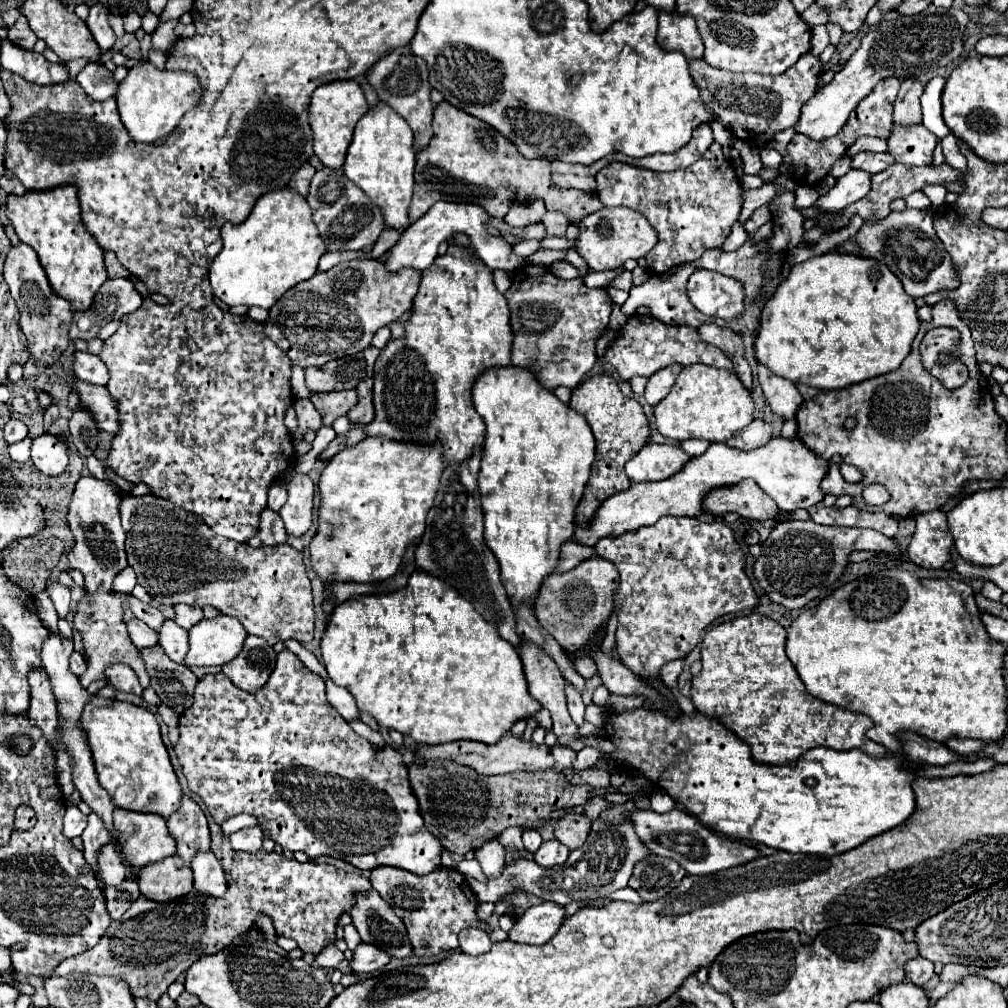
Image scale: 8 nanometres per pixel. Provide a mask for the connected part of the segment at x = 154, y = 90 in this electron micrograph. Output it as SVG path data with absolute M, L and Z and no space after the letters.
M142 63L132 67L128 77L120 83L116 103L128 135L140 143L154 143L176 129L178 121L194 105L196 97L200 97L200 83L194 75L168 69L160 71L152 63Z

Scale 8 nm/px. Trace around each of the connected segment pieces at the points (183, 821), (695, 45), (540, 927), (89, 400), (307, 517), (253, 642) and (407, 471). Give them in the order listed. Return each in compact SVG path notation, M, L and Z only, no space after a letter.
M184 797L180 809L166 823L176 839L176 857L184 863L192 863L198 851L210 851L208 821L194 799Z
M660 13L656 43L664 51L680 51L688 61L702 59L704 43L696 29L696 21L690 15Z
M546 901L536 907L530 907L522 917L518 917L514 927L508 931L508 939L516 943L544 945L554 937L562 921L564 921L564 907Z
M70 377L70 383L78 391L79 405L90 407L90 411L98 415L98 425L102 427L102 431L116 435L120 427L120 421L118 421L120 403L108 393L108 389L92 383L84 383L76 377Z
M296 473L288 481L288 499L278 511L288 533L300 537L310 529L312 501L314 501L314 483L310 475Z
M248 635L242 651L230 663L222 665L222 671L236 687L248 693L256 693L268 681L274 663L274 649L264 639Z
M366 437L362 443L348 447L344 451L340 451L338 455L334 455L328 463L326 469L320 475L318 487L320 487L320 511L318 511L318 531L312 537L308 549L310 549L310 565L314 569L314 573L320 577L320 581L324 585L334 585L334 583L372 583L372 581L382 581L388 577L394 577L398 571L398 565L406 553L406 547L412 545L416 539L422 537L424 533L424 521L426 521L426 513L430 511L432 503L434 503L434 495L438 491L438 483L440 483L440 475L444 471L444 463L442 463L442 451L438 451L438 447L418 447L418 445L408 445L408 443L394 443L386 437Z

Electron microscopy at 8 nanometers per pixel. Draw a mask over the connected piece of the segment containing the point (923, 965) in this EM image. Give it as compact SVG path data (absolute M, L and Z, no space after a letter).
M918 957L918 959L912 959L910 963L906 963L904 971L906 971L906 979L916 983L918 987L924 987L936 975L934 973L934 963L924 959L924 957Z

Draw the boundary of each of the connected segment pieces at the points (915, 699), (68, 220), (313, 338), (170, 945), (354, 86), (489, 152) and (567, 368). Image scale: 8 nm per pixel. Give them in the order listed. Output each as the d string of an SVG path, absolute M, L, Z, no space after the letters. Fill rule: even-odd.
M886 569L876 575L864 575L864 577L858 577L850 583L834 589L828 597L824 597L818 603L818 607L814 611L804 611L794 619L794 623L788 629L788 641L786 641L786 655L798 669L800 679L804 681L806 689L814 697L818 697L826 703L834 703L844 709L858 711L858 713L872 717L874 727L866 733L866 737L884 745L892 753L902 751L900 735L908 733L908 731L916 733L920 737L938 741L938 743L946 743L950 739L996 741L1006 731L1006 689L1004 689L1004 681L1002 681L1002 655L1004 653L1006 653L1006 649L998 641L990 639L990 635L986 633L984 623L980 619L980 611L974 601L974 591L968 583L956 581L956 579L918 579L912 573L900 571L900 569Z
M60 185L44 191L26 191L24 195L8 195L6 217L14 225L20 241L38 253L54 293L70 299L76 311L88 309L96 291L108 279L108 273L104 249L80 219L78 189L74 185Z
M352 259L352 261L344 261L336 267L332 267L326 273L316 273L314 277L294 285L292 289L288 289L278 303L270 309L270 317L264 323L264 335L268 339L272 339L282 351L286 351L286 355L290 357L290 361L294 365L300 365L302 369L306 367L320 367L332 359L342 359L346 355L354 355L358 351L364 351L372 345L372 337L380 327L390 325L392 321L396 321L412 303L416 291L418 291L418 283L420 283L422 273L414 267L404 267L396 273L388 271L384 267L384 261L380 259ZM294 315L326 315L326 327L306 327L306 325L298 325L294 321Z
M264 849L254 855L236 851L228 891L222 899L210 899L208 895L198 895L198 891L190 891L186 897L166 903L140 897L122 919L110 923L96 947L64 959L52 975L90 973L118 977L130 985L134 997L158 1001L198 955L214 953L230 945L256 925L258 913L270 915L276 933L294 939L304 953L320 953L334 941L338 919L350 911L354 895L370 887L370 881L358 873L346 873L328 863L300 863L274 851L266 853Z
M338 79L332 83L320 85L312 93L310 103L310 125L314 133L314 153L330 169L340 169L346 157L346 149L352 141L352 131L360 117L368 113L368 103L362 85L356 79Z
M448 101L436 105L432 127L434 137L430 139L428 147L420 149L416 155L416 169L414 169L416 185L410 205L410 221L422 217L440 199L454 203L456 201L474 203L486 207L486 211L490 211L492 217L502 219L508 213L512 193L518 193L520 199L534 199L534 197L544 199L546 209L564 213L570 219L570 223L578 223L582 217L604 207L598 201L596 193L582 193L578 189L554 187L550 183L550 161L522 157L508 139L504 139L498 131L494 131L494 127L456 109Z
M522 265L512 275L512 285L504 295L510 307L510 323L514 331L514 345L512 345L512 365L520 369L528 369L542 387L554 391L556 387L564 385L574 389L580 379L594 367L598 355L594 351L596 337L600 331L608 327L612 299L604 289L588 289L582 279L560 279L546 267L536 265Z

